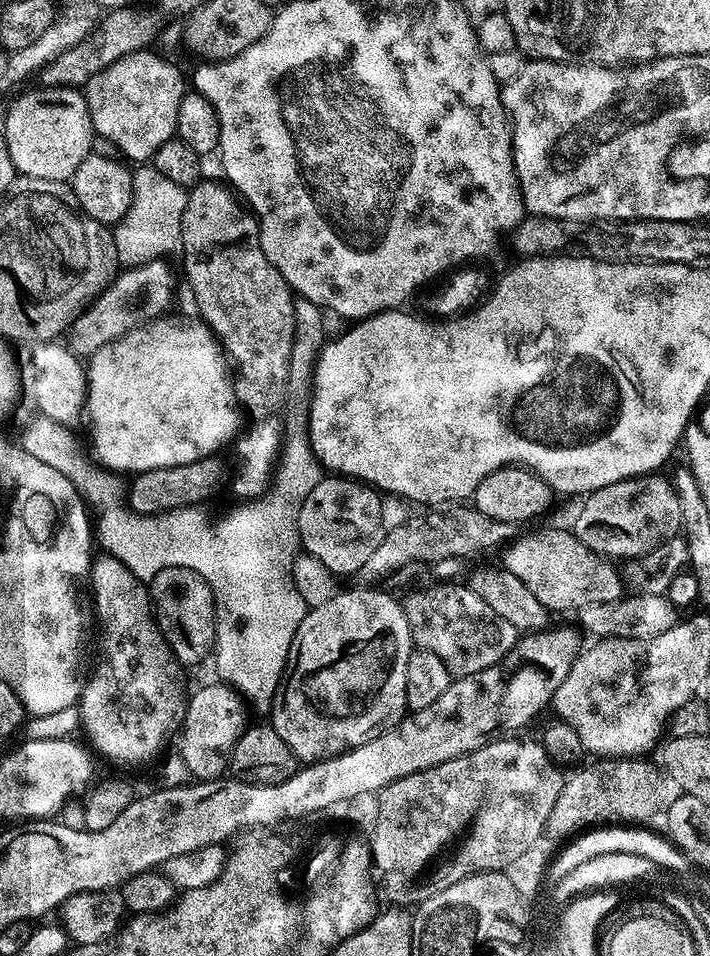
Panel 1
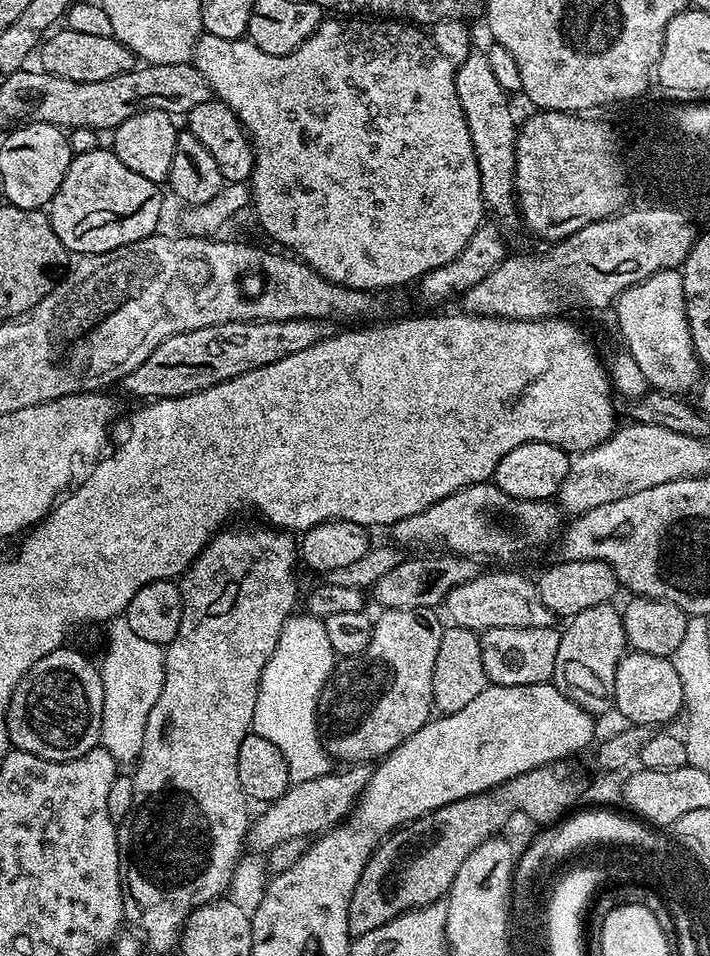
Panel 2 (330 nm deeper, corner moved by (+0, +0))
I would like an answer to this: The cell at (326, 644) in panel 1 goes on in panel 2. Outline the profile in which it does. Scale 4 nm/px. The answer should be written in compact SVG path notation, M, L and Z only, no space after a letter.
M389 608L387 610L381 611L379 614L381 615L380 617L378 615L375 617L372 626L372 633L370 634L370 642L366 646L366 650L362 650L360 653L358 653L357 656L349 656L347 658L341 659L339 663L337 663L336 667L332 669L332 677L328 679L328 683L325 684L324 688L320 691L320 703L318 705L318 727L322 733L324 749L328 751L329 757L331 757L333 761L345 760L343 763L348 766L356 766L361 762L368 762L364 760L372 760L371 762L376 762L385 756L389 756L389 754L391 754L398 745L400 745L402 742L406 742L406 738L410 738L410 734L414 734L418 730L422 730L422 726L428 723L434 712L434 705L432 703L432 671L434 670L434 658L438 658L438 646L440 645L441 629L439 627L435 628L435 626L432 625L426 617L424 617L427 615L421 614L419 611L410 608Z

